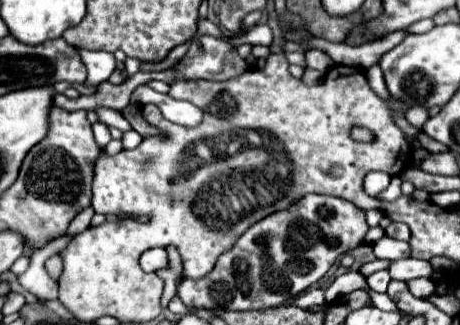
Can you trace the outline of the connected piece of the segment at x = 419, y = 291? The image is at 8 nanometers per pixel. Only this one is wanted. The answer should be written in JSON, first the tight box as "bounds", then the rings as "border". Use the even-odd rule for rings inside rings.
{"bounds":[407,279,437,299],"border":[[[413,279],[407,285],[409,285],[409,291],[413,293],[413,297],[419,297],[419,299],[427,299],[427,297],[435,295],[435,287],[437,287],[437,283],[433,279]]]}

